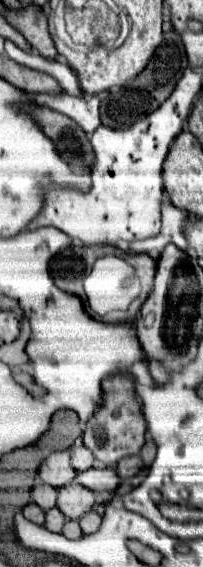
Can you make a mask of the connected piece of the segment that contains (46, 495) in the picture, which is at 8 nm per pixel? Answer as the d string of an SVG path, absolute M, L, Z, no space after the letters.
M46 484L34 486L30 494L32 494L32 500L34 500L42 510L50 510L50 508L56 506L56 488L52 488L52 486L46 486Z

